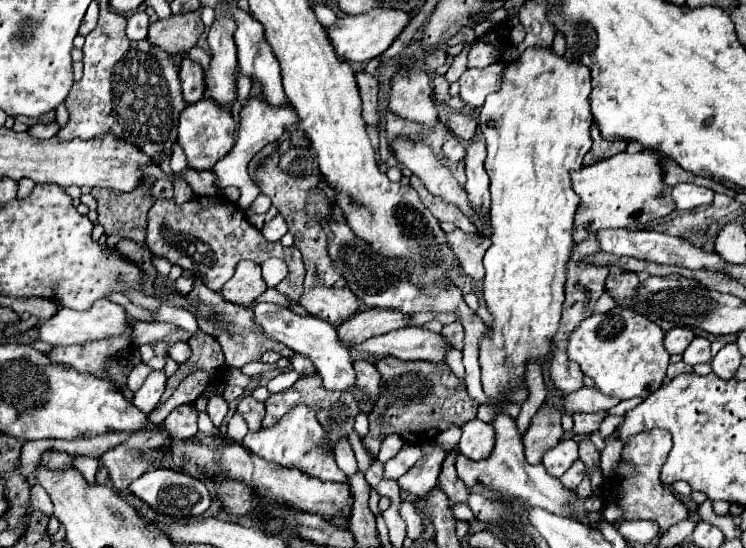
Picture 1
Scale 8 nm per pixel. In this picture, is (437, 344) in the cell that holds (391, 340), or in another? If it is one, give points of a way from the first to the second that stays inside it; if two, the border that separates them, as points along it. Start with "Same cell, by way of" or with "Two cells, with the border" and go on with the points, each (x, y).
Same cell, by way of (429, 339)

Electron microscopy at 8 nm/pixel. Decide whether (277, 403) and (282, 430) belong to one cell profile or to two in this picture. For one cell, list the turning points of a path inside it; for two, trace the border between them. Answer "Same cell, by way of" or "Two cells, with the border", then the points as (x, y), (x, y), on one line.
Two cells, with the border (263, 427), (273, 426), (278, 421), (278, 418), (287, 414), (290, 408), (296, 404), (305, 404), (312, 408), (312, 410), (315, 410), (322, 426)

